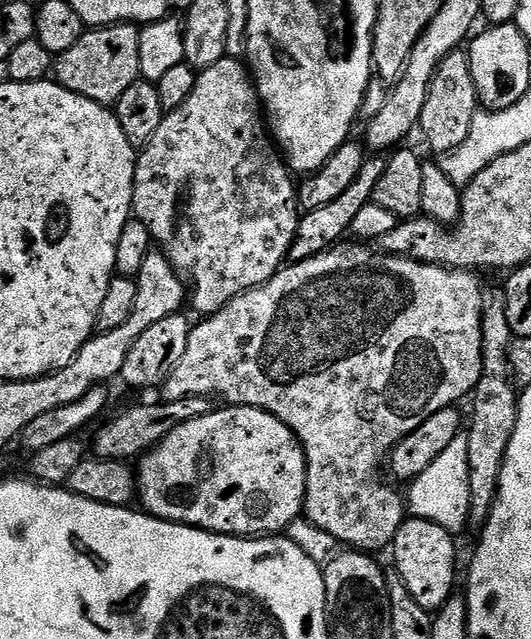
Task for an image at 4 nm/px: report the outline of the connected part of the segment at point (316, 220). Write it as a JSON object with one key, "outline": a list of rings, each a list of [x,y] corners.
{"outline":[[[380,154],[369,155],[361,164],[354,182],[350,182],[350,186],[346,186],[346,190],[342,194],[338,194],[338,198],[334,198],[317,208],[307,209],[298,222],[294,242],[288,251],[288,260],[294,264],[301,264],[303,260],[309,260],[328,251],[329,248],[337,247],[351,233],[354,218],[361,212],[362,206],[372,203],[374,186],[378,186],[385,171],[385,157]]]}

